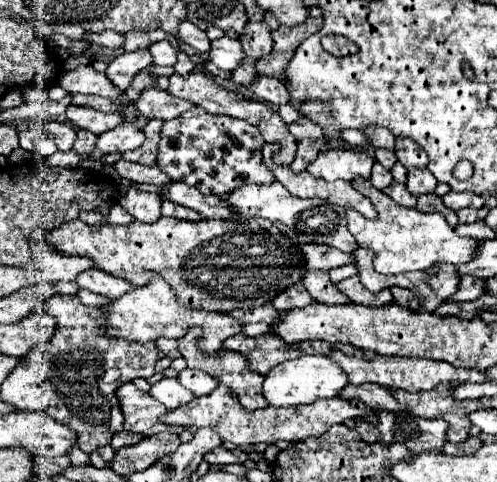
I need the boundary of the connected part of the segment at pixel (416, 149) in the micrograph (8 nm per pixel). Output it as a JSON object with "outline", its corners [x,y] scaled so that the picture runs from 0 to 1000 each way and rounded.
{"outline":[[[797,284],[793,317],[797,317],[801,334],[805,334],[817,351],[857,346],[857,342],[861,342],[861,326],[857,326],[853,309],[849,309],[841,297],[825,293],[825,284]]]}

